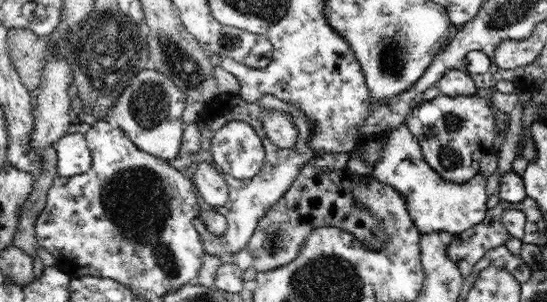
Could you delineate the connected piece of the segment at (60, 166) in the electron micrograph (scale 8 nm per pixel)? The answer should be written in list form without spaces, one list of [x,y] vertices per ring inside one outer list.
[[[83,132],[67,133],[63,138],[54,144],[56,150],[57,174],[61,177],[72,177],[87,173],[92,168],[92,154],[90,153],[85,135]]]

